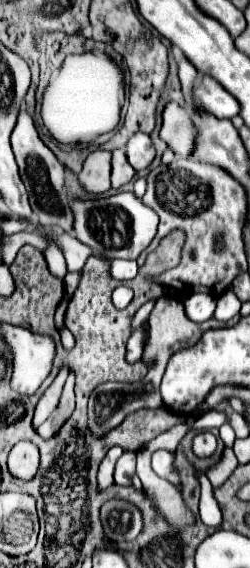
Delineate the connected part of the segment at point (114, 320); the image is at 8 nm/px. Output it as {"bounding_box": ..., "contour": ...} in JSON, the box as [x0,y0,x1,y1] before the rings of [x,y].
{"bounding_box":[39,232,183,464],"contour":[[[171,232],[165,240],[161,240],[159,250],[153,252],[153,256],[149,258],[149,262],[145,264],[145,270],[139,270],[137,278],[131,280],[131,288],[135,290],[135,298],[133,302],[117,312],[112,304],[112,292],[119,285],[118,280],[113,280],[109,272],[109,266],[99,258],[99,256],[91,256],[87,260],[87,264],[83,267],[82,276],[77,288],[69,302],[69,310],[67,310],[67,328],[71,330],[71,334],[75,336],[77,344],[75,348],[67,354],[67,366],[71,370],[77,372],[77,410],[75,414],[67,420],[67,426],[61,428],[59,436],[53,438],[51,446],[39,446],[39,450],[45,450],[45,454],[53,454],[53,464],[59,464],[59,456],[61,450],[67,450],[67,444],[75,442],[75,440],[85,440],[87,434],[87,424],[85,424],[85,416],[87,416],[87,400],[89,394],[103,382],[109,380],[119,380],[119,382],[137,382],[141,378],[145,378],[147,374],[147,366],[139,360],[137,364],[127,364],[125,362],[125,344],[131,336],[131,316],[137,312],[139,306],[143,306],[147,300],[155,300],[157,296],[161,296],[161,286],[153,284],[147,280],[147,276],[165,272],[167,268],[173,268],[179,264],[181,258],[181,246],[183,246],[183,232]]]}

